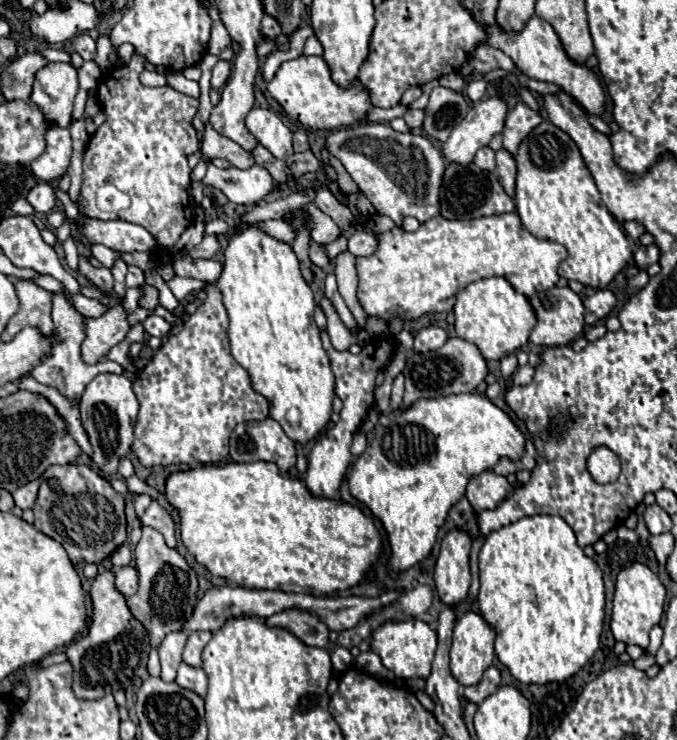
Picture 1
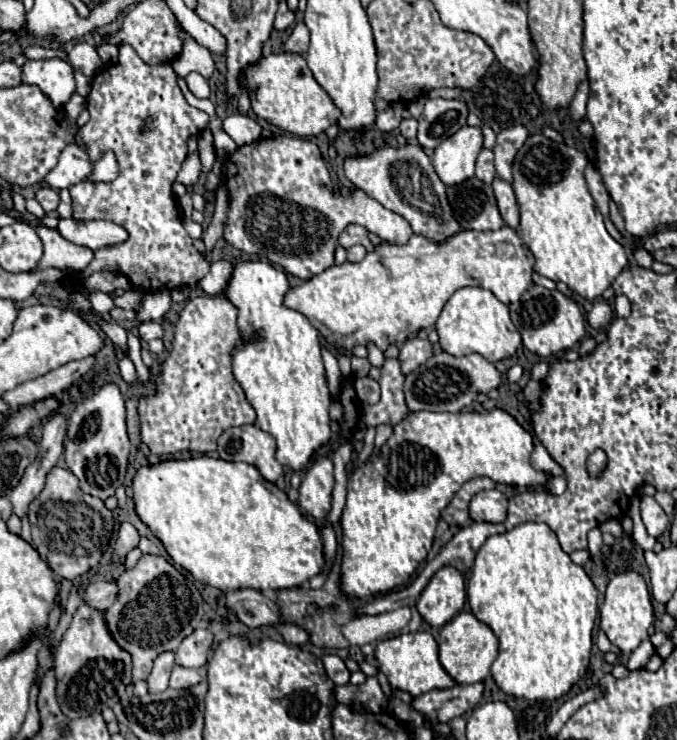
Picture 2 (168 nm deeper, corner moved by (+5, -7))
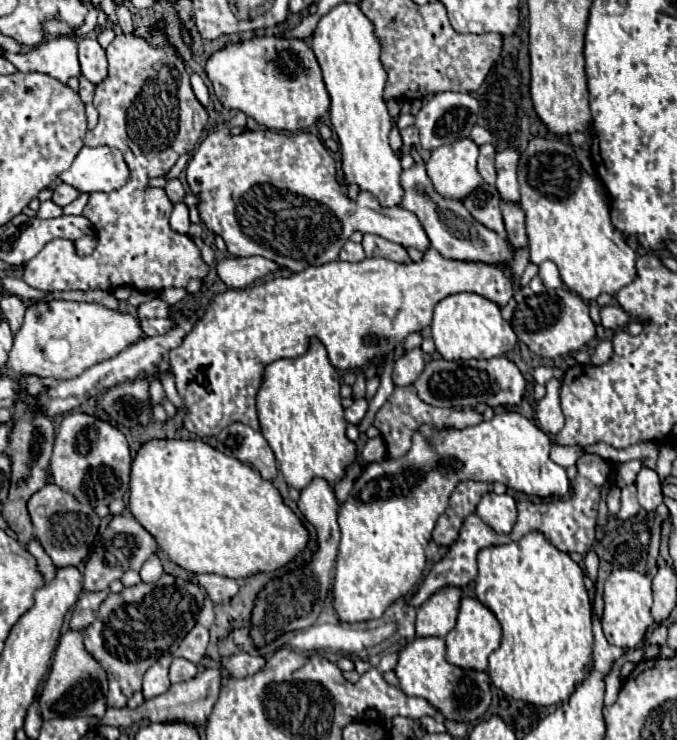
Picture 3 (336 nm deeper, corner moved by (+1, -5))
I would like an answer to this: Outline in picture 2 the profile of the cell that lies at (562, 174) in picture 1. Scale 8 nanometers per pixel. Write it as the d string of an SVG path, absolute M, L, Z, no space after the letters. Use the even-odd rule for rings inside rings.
M534 133L528 137L524 147L516 155L512 187L520 207L520 229L518 229L520 237L536 257L534 271L552 279L554 283L562 281L580 297L594 301L628 267L628 255L626 249L604 227L602 213L598 211L584 179L586 163L588 163L586 153L568 147L564 143L554 143L542 133Z

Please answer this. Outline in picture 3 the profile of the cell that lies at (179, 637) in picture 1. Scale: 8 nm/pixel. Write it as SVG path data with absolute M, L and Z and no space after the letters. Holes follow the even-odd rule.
M170 655L160 657L160 659L146 671L144 683L142 683L142 695L144 695L144 699L158 697L158 695L162 695L164 691L168 691L168 687L170 687L170 679L168 679L170 661L172 661Z

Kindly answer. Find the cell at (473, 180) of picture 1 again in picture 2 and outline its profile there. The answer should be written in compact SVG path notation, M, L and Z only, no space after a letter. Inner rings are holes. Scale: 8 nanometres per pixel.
M472 177L460 185L448 187L448 203L462 229L500 229L504 225L492 187Z

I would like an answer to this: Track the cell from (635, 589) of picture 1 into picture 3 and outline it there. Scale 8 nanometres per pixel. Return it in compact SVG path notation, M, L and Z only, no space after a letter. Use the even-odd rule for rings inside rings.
M616 569L610 573L610 577L604 583L604 611L602 611L602 629L608 639L608 643L618 645L622 649L634 649L638 647L648 629L652 627L652 577L642 575L634 569Z

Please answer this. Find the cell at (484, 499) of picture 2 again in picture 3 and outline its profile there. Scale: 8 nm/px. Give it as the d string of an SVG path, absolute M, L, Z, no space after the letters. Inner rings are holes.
M486 493L478 503L476 513L496 533L510 533L516 523L516 501L510 495Z

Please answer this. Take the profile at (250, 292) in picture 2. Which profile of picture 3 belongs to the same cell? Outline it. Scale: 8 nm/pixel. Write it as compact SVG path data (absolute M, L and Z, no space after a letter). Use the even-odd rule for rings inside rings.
M314 339L310 343L308 353L302 357L280 359L280 361L270 363L266 367L264 381L262 381L262 387L256 397L256 405L258 405L262 435L266 437L268 445L272 447L288 487L294 487L300 491L300 489L308 487L310 481L316 477L328 481L330 485L336 485L338 481L344 479L346 469L352 463L356 463L356 459L358 459L356 445L346 437L348 421L344 417L344 407L340 403L340 375L330 365L326 349L322 347L320 341Z

